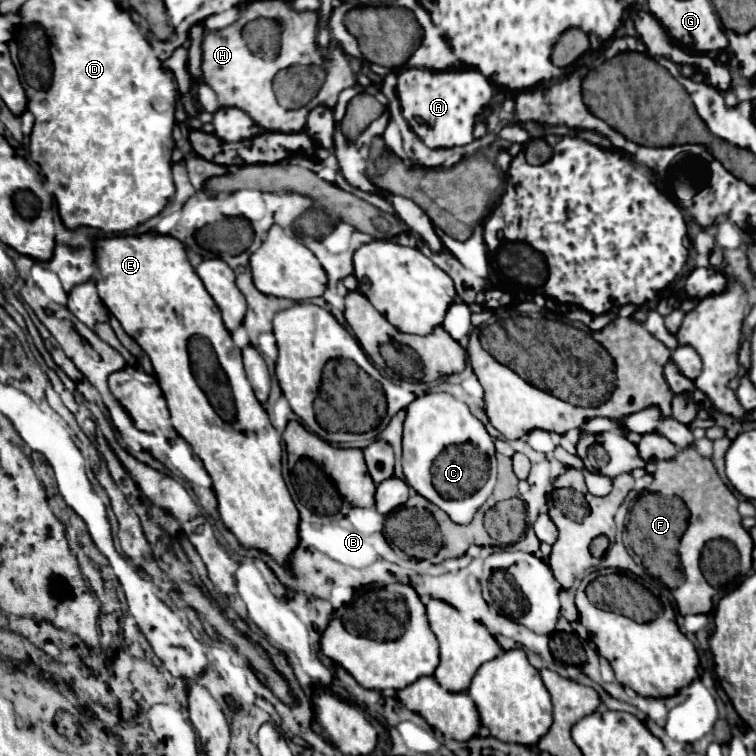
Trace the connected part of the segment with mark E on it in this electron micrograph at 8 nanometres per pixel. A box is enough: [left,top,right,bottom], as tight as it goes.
[96,233,300,567]

